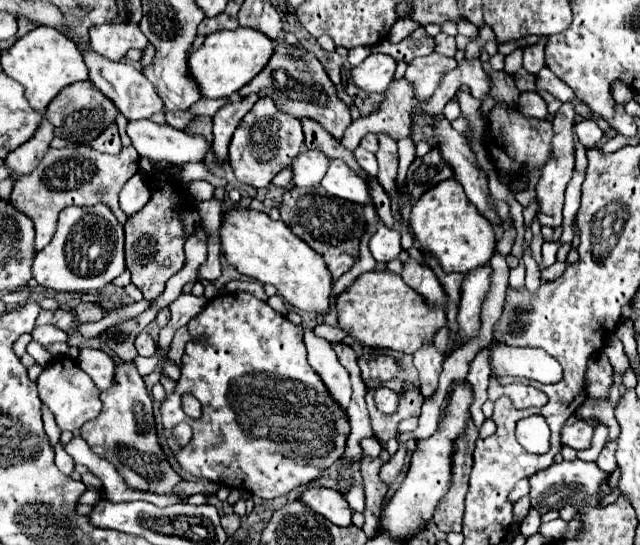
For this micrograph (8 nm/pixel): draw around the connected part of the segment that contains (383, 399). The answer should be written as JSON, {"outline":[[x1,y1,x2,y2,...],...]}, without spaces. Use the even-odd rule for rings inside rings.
{"outline":[[383,386,383,388,377,388,377,392,375,392,375,404,377,404,379,412,383,412,383,414,395,414,399,398,397,398,397,394,393,390,389,390,389,388]]}

